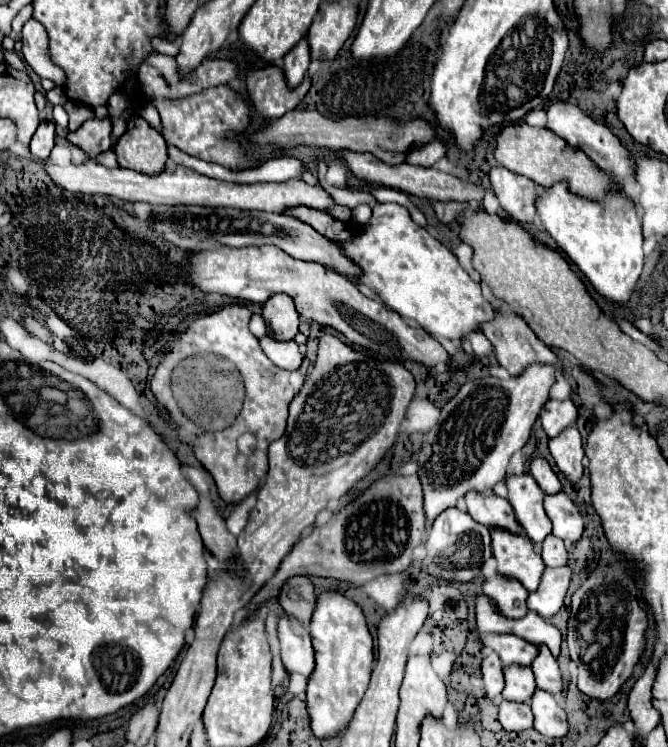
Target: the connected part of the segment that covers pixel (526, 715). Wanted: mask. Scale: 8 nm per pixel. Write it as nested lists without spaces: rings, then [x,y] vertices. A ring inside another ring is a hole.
[[[502,699],[498,705],[498,721],[506,731],[524,731],[532,727],[532,711],[528,703]]]

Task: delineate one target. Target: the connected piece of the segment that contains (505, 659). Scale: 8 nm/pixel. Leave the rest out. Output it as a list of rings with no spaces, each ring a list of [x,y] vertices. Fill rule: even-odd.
[[[484,635],[482,645],[492,647],[504,667],[508,665],[532,665],[532,659],[538,653],[536,645],[530,645],[530,641],[522,641],[520,637],[514,635]]]

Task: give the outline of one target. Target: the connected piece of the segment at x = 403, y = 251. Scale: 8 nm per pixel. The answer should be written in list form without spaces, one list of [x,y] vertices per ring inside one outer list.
[[[398,203],[376,205],[368,225],[352,241],[342,245],[346,255],[364,271],[360,283],[374,287],[390,309],[414,319],[438,339],[462,341],[496,315],[484,299],[480,283],[462,269],[456,255],[424,227],[416,225],[408,209]]]

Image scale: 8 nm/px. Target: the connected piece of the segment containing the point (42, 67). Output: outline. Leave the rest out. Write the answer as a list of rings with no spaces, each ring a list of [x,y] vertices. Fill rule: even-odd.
[[[26,21],[22,27],[22,53],[24,61],[46,79],[52,79],[58,87],[64,87],[66,75],[60,67],[56,67],[48,57],[48,35],[40,21]]]

